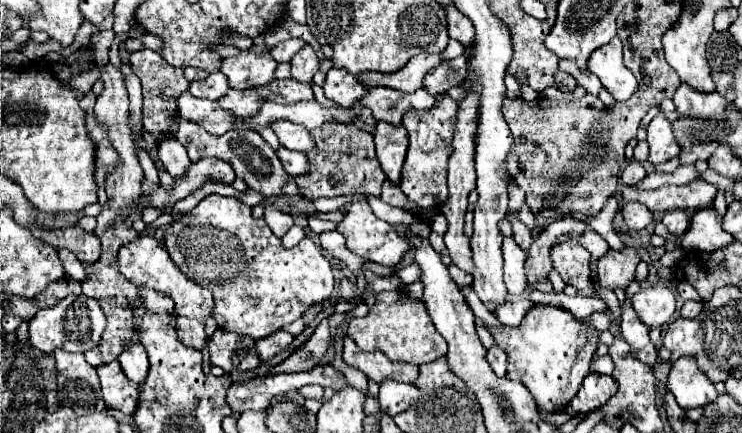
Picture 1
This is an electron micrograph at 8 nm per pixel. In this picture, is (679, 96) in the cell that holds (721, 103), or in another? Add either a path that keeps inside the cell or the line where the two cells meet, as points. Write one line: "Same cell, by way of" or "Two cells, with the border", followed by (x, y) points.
Same cell, by way of (705, 110), (694, 98)

